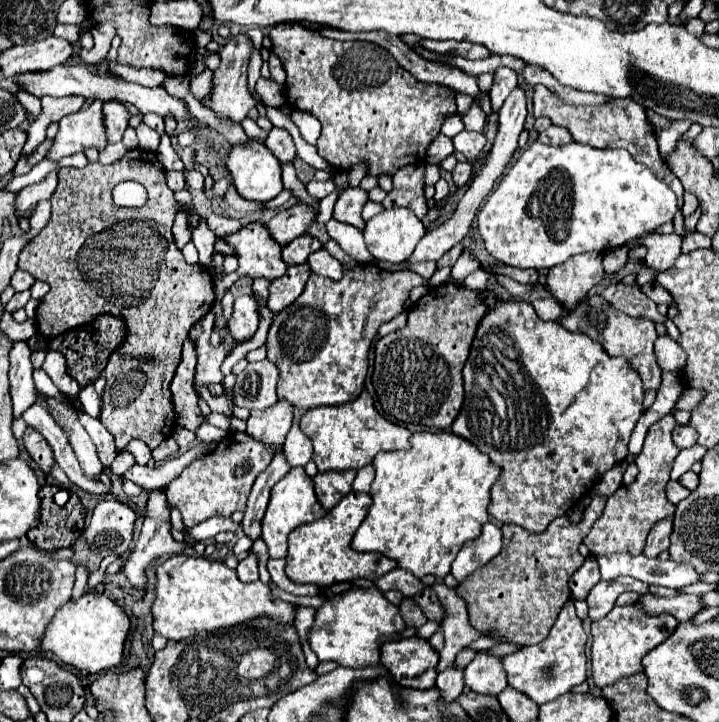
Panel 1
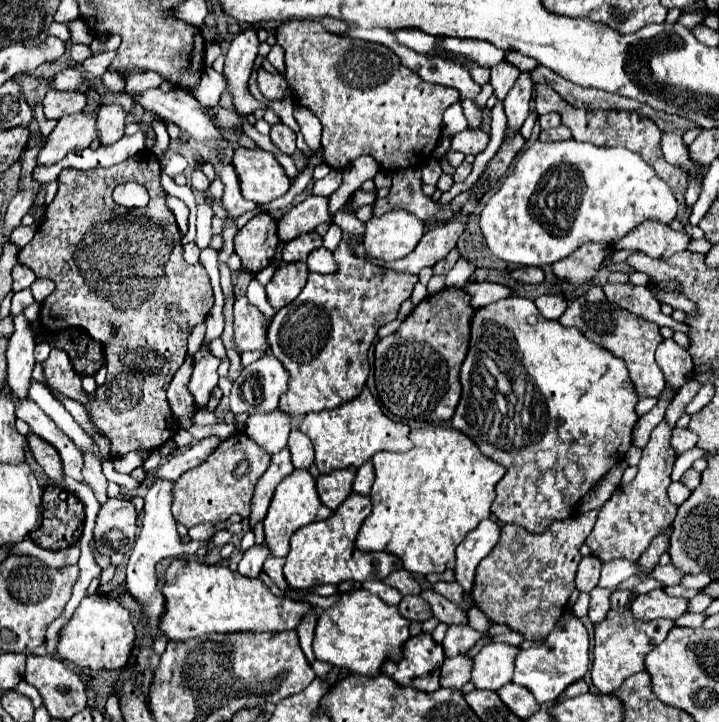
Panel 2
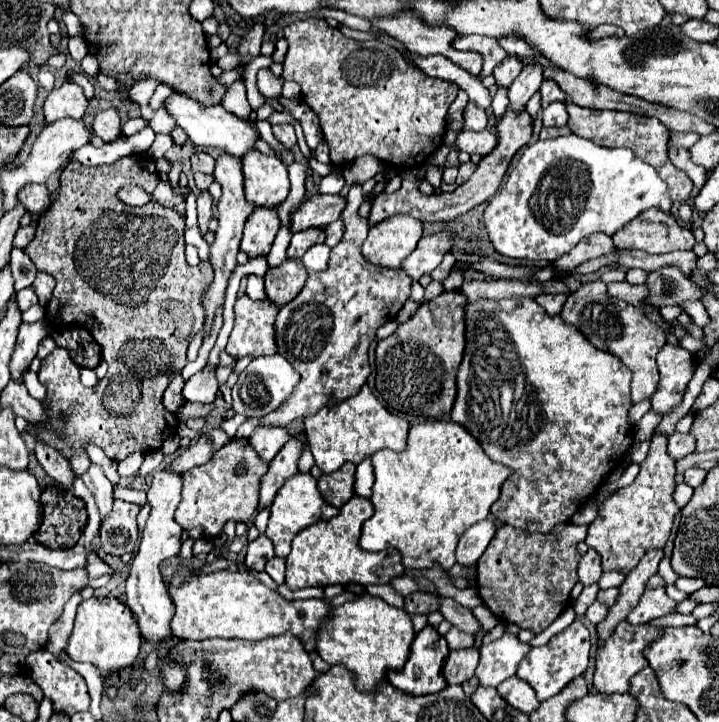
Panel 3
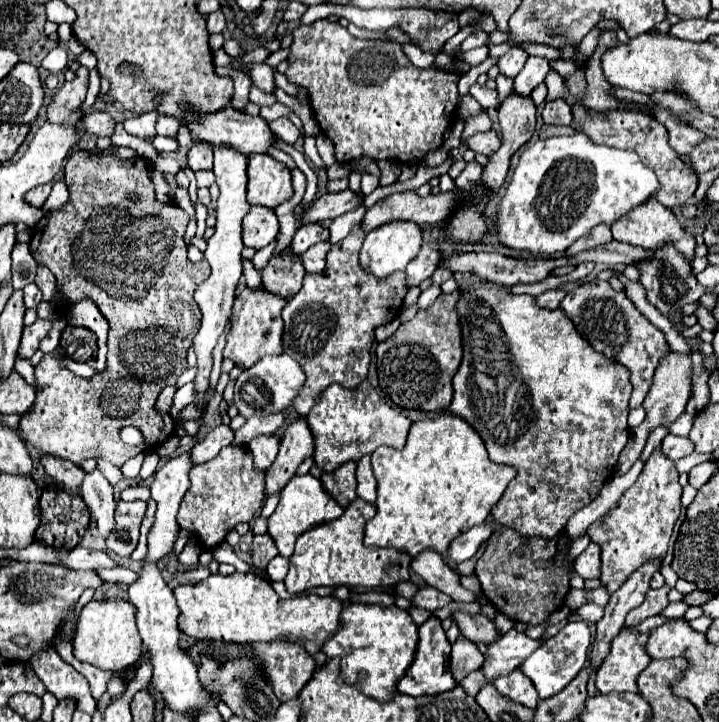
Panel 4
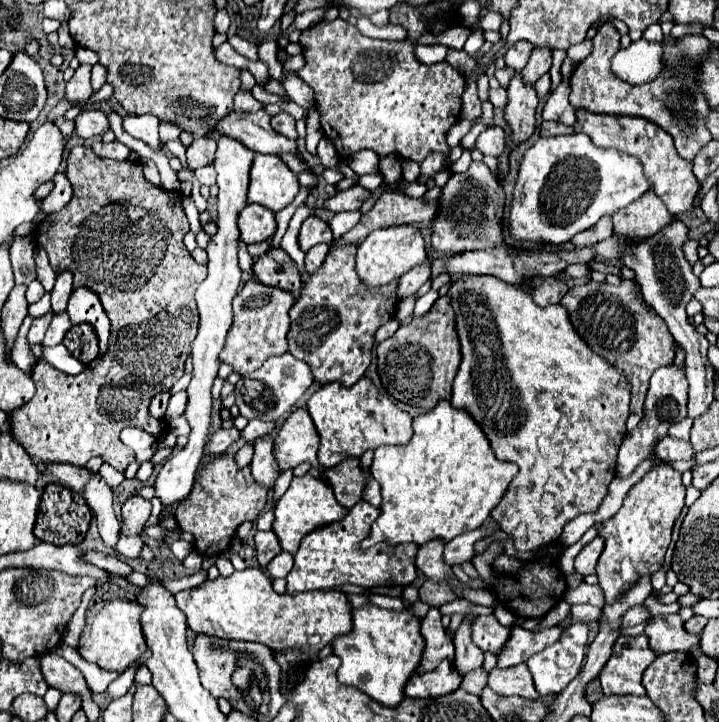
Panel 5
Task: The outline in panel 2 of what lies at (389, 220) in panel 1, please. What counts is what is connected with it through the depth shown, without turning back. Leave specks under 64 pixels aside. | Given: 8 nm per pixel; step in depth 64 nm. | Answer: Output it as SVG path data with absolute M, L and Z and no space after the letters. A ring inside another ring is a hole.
M392 210L366 222L364 250L366 256L388 264L408 256L424 236L424 222L406 210Z

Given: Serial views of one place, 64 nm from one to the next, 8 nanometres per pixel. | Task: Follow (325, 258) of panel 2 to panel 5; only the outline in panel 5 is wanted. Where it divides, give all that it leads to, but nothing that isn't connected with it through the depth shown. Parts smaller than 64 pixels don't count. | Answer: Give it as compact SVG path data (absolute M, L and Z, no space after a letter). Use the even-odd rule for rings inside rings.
M318 244L318 246L314 246L314 248L310 248L306 252L306 270L310 274L316 272L322 266L322 262L324 262L324 258L328 254L328 248L330 248L330 244Z

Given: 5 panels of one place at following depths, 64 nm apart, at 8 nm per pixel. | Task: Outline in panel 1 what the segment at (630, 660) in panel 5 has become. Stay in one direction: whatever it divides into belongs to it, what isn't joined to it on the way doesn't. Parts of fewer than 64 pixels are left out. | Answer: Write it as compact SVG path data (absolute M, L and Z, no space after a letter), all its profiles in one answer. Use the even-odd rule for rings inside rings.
M636 604L614 606L602 620L592 622L592 680L598 688L606 688L630 674L642 672L642 658L646 652L662 644L678 626L678 620L670 614L646 616Z

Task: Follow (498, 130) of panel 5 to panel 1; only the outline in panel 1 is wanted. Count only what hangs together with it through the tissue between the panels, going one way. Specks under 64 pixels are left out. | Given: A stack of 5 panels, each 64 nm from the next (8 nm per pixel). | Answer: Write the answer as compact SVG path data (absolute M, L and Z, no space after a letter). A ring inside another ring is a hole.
M460 132L454 136L454 148L456 152L462 152L470 162L478 158L478 154L486 146L486 136L482 132Z

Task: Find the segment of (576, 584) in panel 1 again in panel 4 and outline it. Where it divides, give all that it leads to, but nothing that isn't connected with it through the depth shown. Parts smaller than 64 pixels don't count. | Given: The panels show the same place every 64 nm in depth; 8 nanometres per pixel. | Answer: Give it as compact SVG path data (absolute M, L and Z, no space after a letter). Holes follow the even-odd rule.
M590 544L574 560L574 568L582 578L598 578L600 576L600 548L598 548L598 544Z

